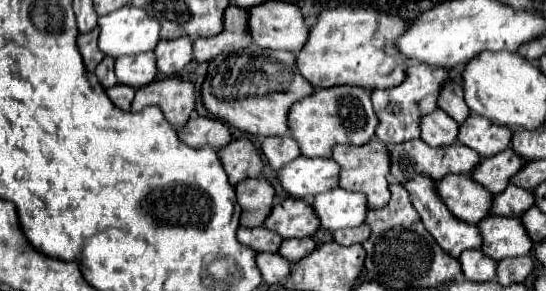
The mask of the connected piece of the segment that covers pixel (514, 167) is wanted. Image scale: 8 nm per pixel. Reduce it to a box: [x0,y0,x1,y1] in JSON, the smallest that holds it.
[473,146,527,194]

